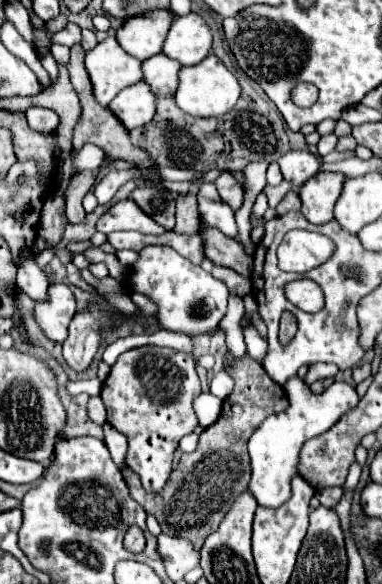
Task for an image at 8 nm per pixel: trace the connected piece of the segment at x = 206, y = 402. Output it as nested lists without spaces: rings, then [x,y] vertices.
[[[211,392],[209,394],[199,394],[193,402],[193,408],[195,408],[195,414],[199,418],[199,424],[203,428],[211,426],[219,414],[221,414],[221,400],[217,396],[213,396]]]

